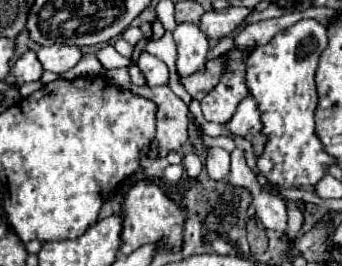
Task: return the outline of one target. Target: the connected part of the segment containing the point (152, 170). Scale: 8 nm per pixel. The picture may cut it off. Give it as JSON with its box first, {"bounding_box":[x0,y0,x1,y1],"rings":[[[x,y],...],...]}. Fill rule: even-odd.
{"bounding_box":[140,153,182,179],"rings":[[[141,153],[140,155],[140,166],[147,171],[147,177],[149,179],[155,179],[155,177],[161,177],[161,173],[163,173],[163,169],[166,166],[176,163],[180,164],[182,162],[182,158],[156,158],[149,159],[149,157]]]}

